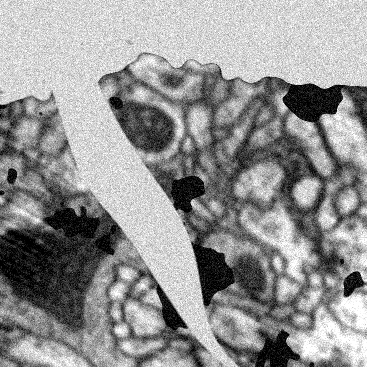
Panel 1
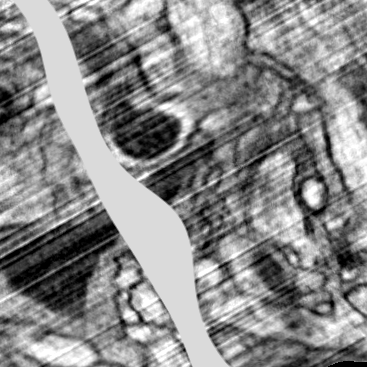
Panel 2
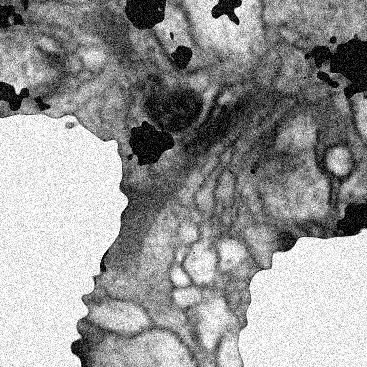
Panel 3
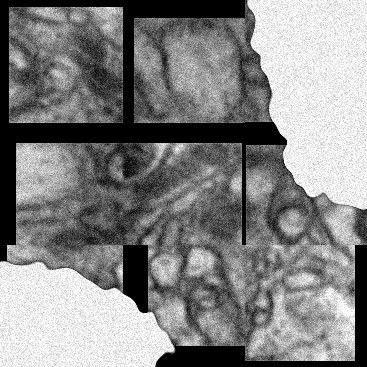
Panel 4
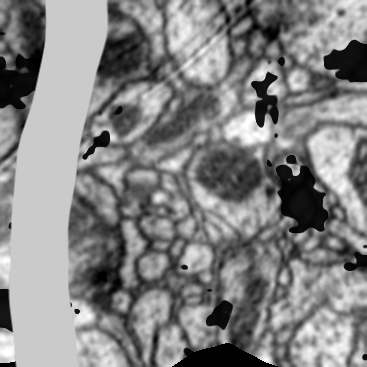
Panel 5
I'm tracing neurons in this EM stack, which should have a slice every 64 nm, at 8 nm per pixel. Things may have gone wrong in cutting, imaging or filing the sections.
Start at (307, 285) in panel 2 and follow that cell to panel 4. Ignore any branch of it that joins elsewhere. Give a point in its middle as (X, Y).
(271, 278)

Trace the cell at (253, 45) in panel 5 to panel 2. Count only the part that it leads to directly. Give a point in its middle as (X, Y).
(263, 62)

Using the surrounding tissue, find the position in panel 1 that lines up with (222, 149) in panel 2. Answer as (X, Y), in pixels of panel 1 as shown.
(204, 158)

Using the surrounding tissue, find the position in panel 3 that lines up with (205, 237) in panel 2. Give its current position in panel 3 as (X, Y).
(219, 218)

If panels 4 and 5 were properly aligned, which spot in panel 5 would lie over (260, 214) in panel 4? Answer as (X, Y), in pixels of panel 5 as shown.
(257, 164)

